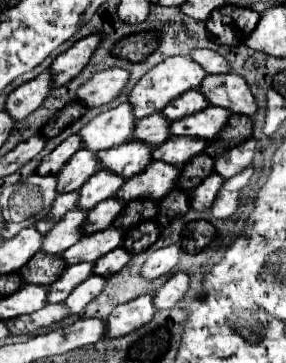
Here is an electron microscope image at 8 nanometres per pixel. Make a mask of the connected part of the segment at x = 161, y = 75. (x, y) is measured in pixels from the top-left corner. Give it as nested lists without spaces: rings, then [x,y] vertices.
[[[173,56],[163,60],[161,64],[157,64],[155,68],[151,68],[137,84],[135,88],[129,92],[129,102],[135,110],[135,118],[145,118],[151,116],[155,112],[161,112],[171,100],[175,100],[179,94],[197,88],[205,78],[205,70],[201,66],[197,66],[197,62],[193,62],[189,56]]]

